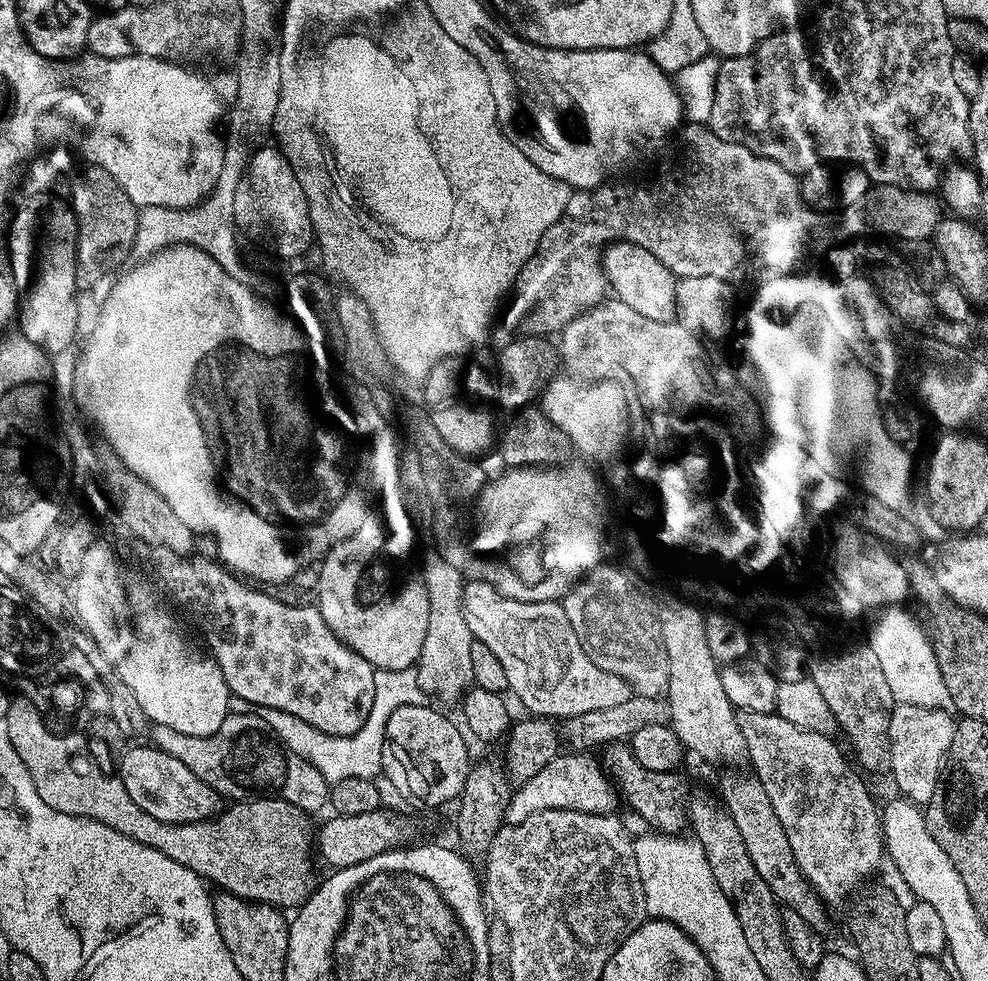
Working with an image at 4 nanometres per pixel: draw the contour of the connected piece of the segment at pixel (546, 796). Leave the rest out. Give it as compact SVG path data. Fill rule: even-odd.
M558 754L530 782L519 785L513 791L508 808L504 811L504 820L508 824L526 822L528 816L542 810L578 810L586 814L613 815L617 811L618 793L615 784L608 779L599 759L591 760L588 754Z

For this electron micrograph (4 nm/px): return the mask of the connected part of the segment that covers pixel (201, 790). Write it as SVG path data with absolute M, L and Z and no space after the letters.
M132 748L119 757L118 775L122 786L126 786L130 798L134 798L137 806L142 806L150 818L158 818L158 822L167 824L186 824L193 820L208 820L214 815L212 808L218 801L218 793L209 784L202 782L194 770L182 766L178 758L170 758L161 748Z

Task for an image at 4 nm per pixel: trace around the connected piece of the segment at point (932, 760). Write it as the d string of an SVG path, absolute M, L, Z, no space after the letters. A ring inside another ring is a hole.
M896 704L890 718L890 758L892 766L890 776L896 779L900 787L899 795L917 806L927 805L942 779L942 765L950 746L954 742L957 721L952 712L943 712L941 708Z

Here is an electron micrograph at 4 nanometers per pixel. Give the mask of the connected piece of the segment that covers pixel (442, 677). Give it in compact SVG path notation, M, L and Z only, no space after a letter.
M440 554L430 557L425 562L424 568L422 564L422 575L426 594L430 598L430 623L426 625L426 638L422 641L422 654L415 665L416 677L420 683L420 689L429 697L437 696L444 704L452 704L455 700L457 703L463 701L465 692L473 687L472 679L474 678L474 670L470 663L472 631L470 626L466 626L466 614L462 610L466 577L458 570L454 570L454 566L450 566L450 562L446 562L443 555Z

